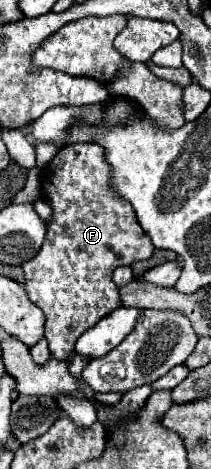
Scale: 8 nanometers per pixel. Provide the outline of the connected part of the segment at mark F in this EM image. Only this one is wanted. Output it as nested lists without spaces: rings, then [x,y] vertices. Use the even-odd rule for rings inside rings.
[[[72,143],[64,145],[56,157],[40,169],[40,185],[44,199],[52,205],[54,219],[48,223],[48,233],[40,253],[22,265],[24,269],[24,289],[28,299],[40,307],[46,315],[46,341],[54,359],[70,359],[78,337],[94,327],[102,317],[118,309],[120,295],[118,287],[112,281],[112,271],[122,265],[132,265],[134,261],[150,259],[154,249],[148,241],[148,235],[140,229],[134,219],[132,207],[128,207],[112,189],[110,189],[110,165],[104,161],[104,149],[96,143]]]

